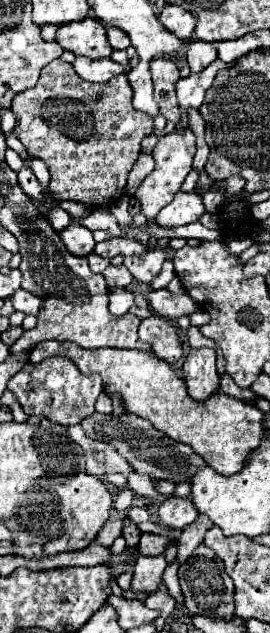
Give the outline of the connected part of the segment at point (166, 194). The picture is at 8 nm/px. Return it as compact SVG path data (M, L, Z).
M184 128L184 132L170 132L166 136L162 136L152 152L156 166L152 170L152 174L146 176L146 180L138 186L134 198L140 202L142 206L142 214L146 218L156 218L160 208L164 208L166 204L172 202L174 194L180 190L180 184L184 182L186 174L192 170L192 160L196 154L196 136L192 134L190 128Z

